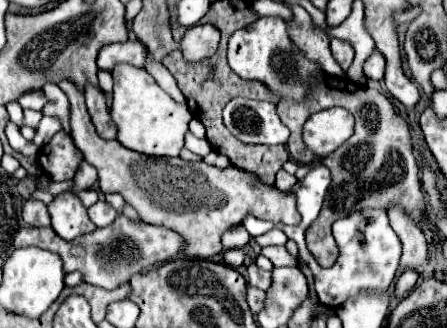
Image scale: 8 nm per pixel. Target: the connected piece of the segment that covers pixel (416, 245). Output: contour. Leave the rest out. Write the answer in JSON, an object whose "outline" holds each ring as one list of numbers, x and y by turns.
{"outline":[[392,206,388,210,388,218,390,218,392,230,398,234,402,242,400,266,422,270,428,258,428,244,422,230,404,214,404,210,400,210,400,206]]}

